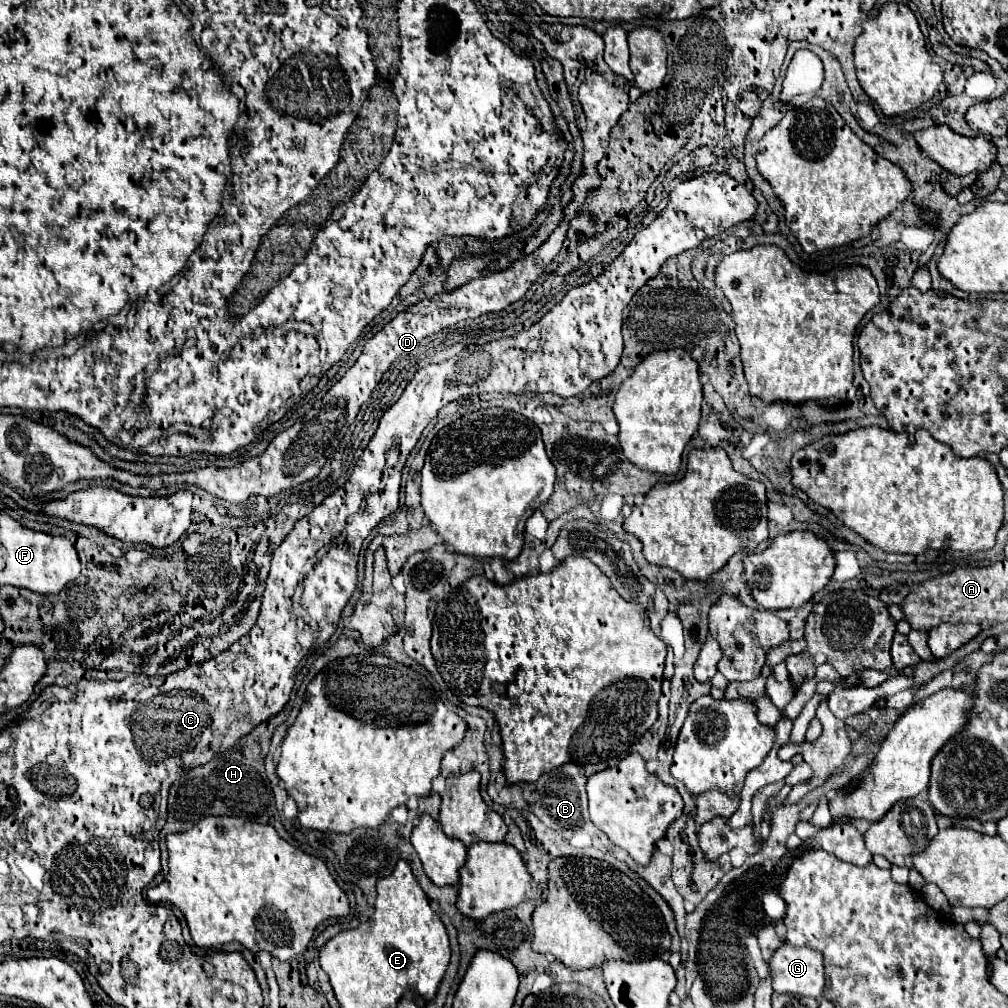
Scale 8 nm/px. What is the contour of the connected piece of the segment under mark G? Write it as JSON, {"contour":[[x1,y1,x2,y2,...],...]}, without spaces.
{"contour":[[782,943,772,961,772,987,776,993,792,993,820,999,824,993,824,957,810,947]]}

